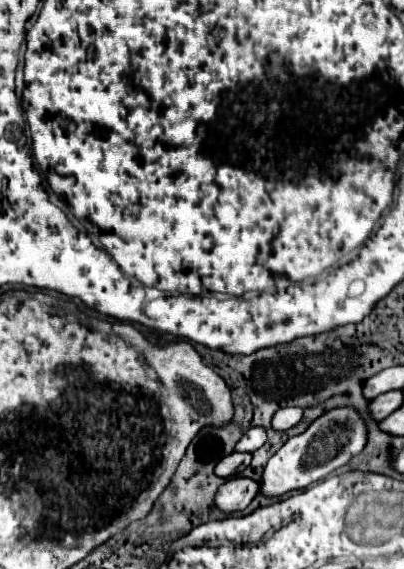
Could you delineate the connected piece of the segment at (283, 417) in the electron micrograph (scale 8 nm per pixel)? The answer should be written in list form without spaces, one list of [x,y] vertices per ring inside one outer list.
[[[285,407],[285,409],[279,409],[275,415],[273,415],[273,421],[271,421],[271,427],[275,431],[287,431],[291,427],[295,427],[303,417],[303,409],[299,407]]]

